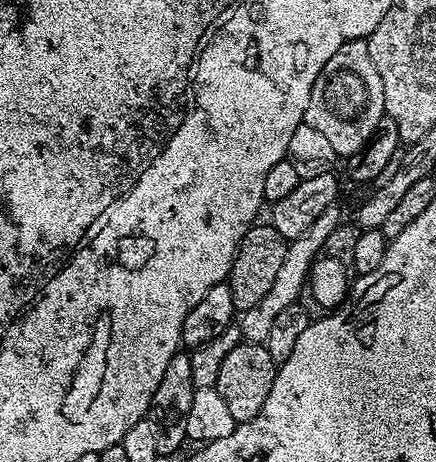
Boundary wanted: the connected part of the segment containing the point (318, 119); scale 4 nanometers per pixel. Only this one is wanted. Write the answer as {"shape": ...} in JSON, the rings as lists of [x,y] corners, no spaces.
{"shape":[[[367,40],[347,41],[342,47],[338,47],[338,51],[334,51],[330,63],[322,67],[310,91],[310,103],[306,103],[304,124],[316,128],[332,144],[336,154],[347,159],[372,138],[372,132],[385,115],[382,75],[378,75],[378,67],[374,67],[374,59],[370,59]]]}

